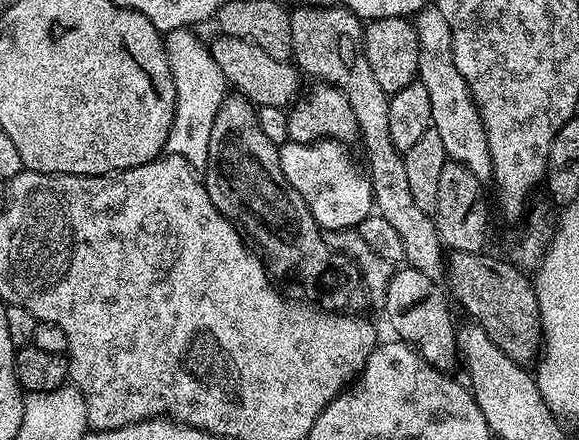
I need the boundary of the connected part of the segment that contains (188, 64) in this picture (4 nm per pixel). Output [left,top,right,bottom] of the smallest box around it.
[164,27,230,171]

